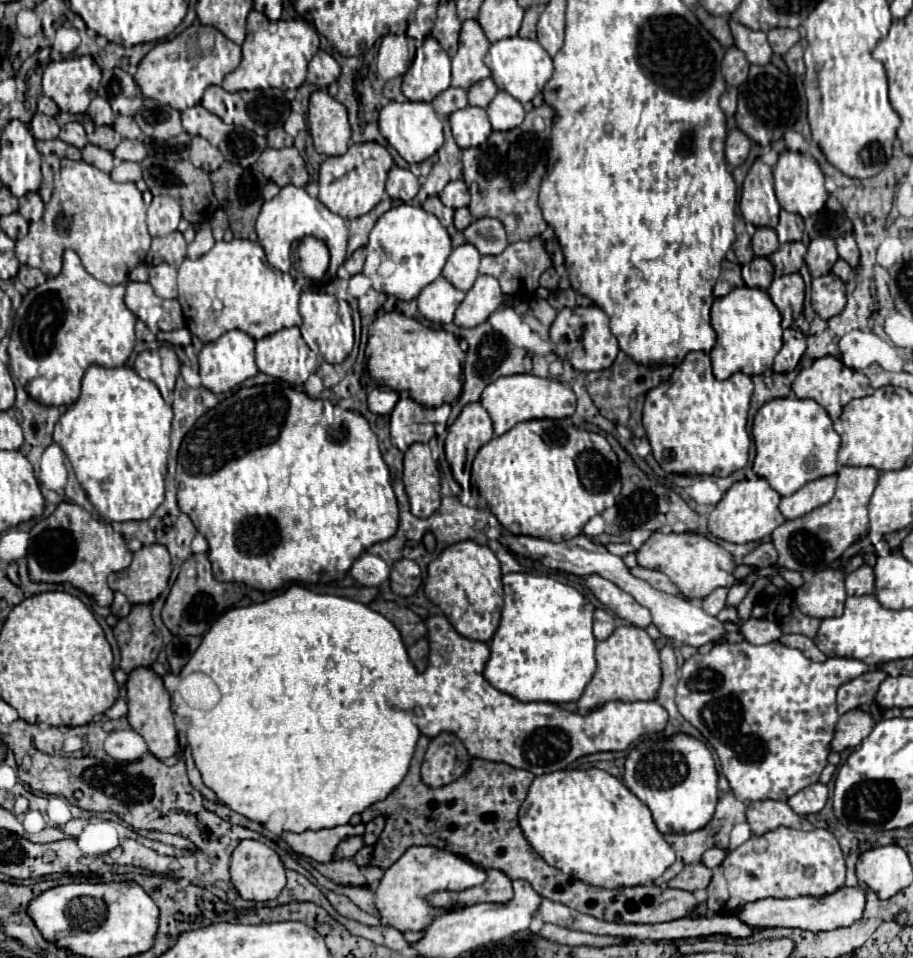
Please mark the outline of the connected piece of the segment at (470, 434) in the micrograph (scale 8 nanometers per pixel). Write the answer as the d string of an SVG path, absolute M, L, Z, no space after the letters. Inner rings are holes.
M470 403L462 409L462 413L456 417L456 421L448 427L448 437L446 437L446 459L452 467L452 475L461 487L460 503L469 507L479 507L480 496L477 489L471 487L472 459L478 453L482 445L486 445L494 437L492 421L488 411L482 407L482 403ZM476 493L476 494L475 494Z

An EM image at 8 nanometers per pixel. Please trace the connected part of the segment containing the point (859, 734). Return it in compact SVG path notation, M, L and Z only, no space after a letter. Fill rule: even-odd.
M860 709L844 713L836 723L832 751L844 751L856 747L866 737L866 733L870 733L870 729L874 729L874 719L868 713Z

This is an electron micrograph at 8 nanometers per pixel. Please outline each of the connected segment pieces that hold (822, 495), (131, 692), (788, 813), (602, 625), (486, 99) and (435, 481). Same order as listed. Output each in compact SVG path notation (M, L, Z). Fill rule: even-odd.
M826 475L820 479L814 479L806 483L802 489L798 489L794 495L782 497L780 501L780 513L786 519L798 519L812 509L828 503L834 497L836 487L836 475Z
M134 669L128 675L126 683L128 697L128 721L136 733L140 733L156 759L168 759L178 755L178 737L174 727L174 713L170 711L170 695L164 687L164 681L152 669Z
M754 801L746 809L746 819L754 835L764 835L780 825L802 831L814 829L804 817L796 815L786 801Z
M606 609L594 611L594 637L596 637L596 641L604 641L606 637L610 637L614 627L616 625L614 625L612 613L608 613Z
M482 79L478 81L478 85L472 85L468 89L468 105L474 107L488 107L488 103L496 97L498 89L494 85L492 79Z
M414 443L404 455L404 487L416 517L430 517L440 505L440 471L426 443Z

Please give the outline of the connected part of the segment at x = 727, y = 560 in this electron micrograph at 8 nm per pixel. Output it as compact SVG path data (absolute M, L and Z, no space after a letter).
M652 533L650 539L636 551L638 565L646 569L658 569L690 599L704 599L716 587L730 587L736 583L732 571L736 567L732 555L718 543L700 533Z

